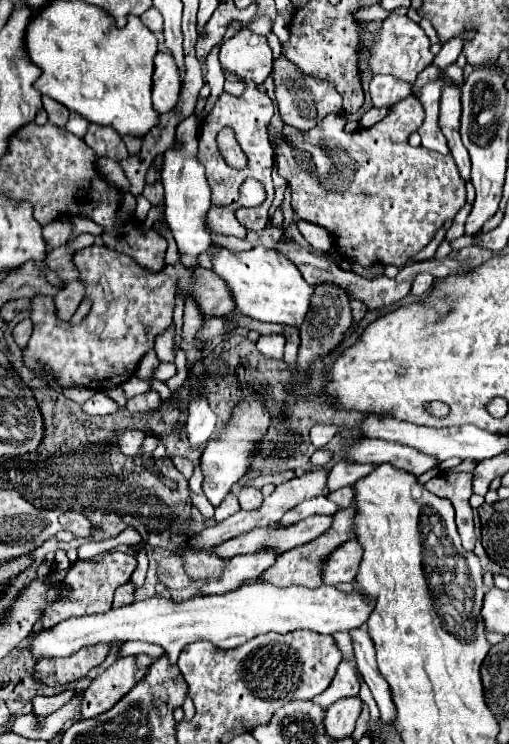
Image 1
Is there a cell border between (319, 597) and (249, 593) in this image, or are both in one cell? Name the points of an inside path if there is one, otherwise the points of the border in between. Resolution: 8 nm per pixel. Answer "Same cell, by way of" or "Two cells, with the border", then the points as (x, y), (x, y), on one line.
Same cell, by way of (284, 600)

